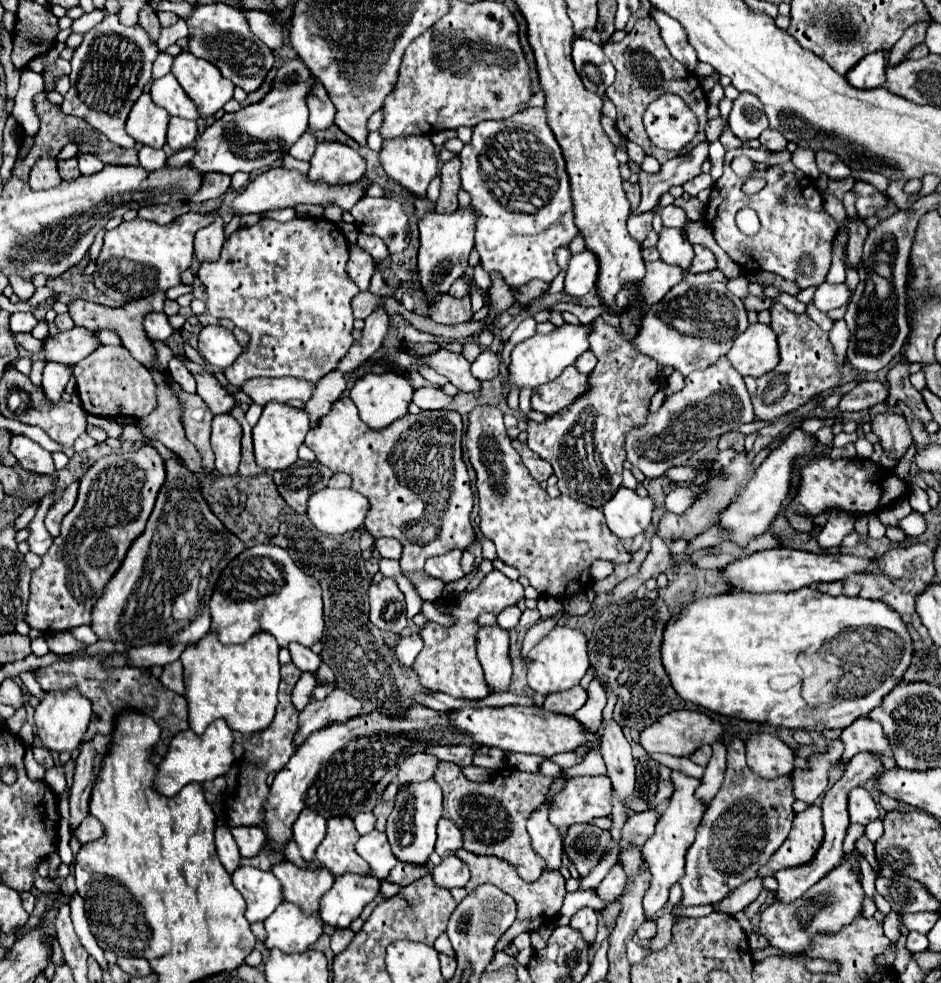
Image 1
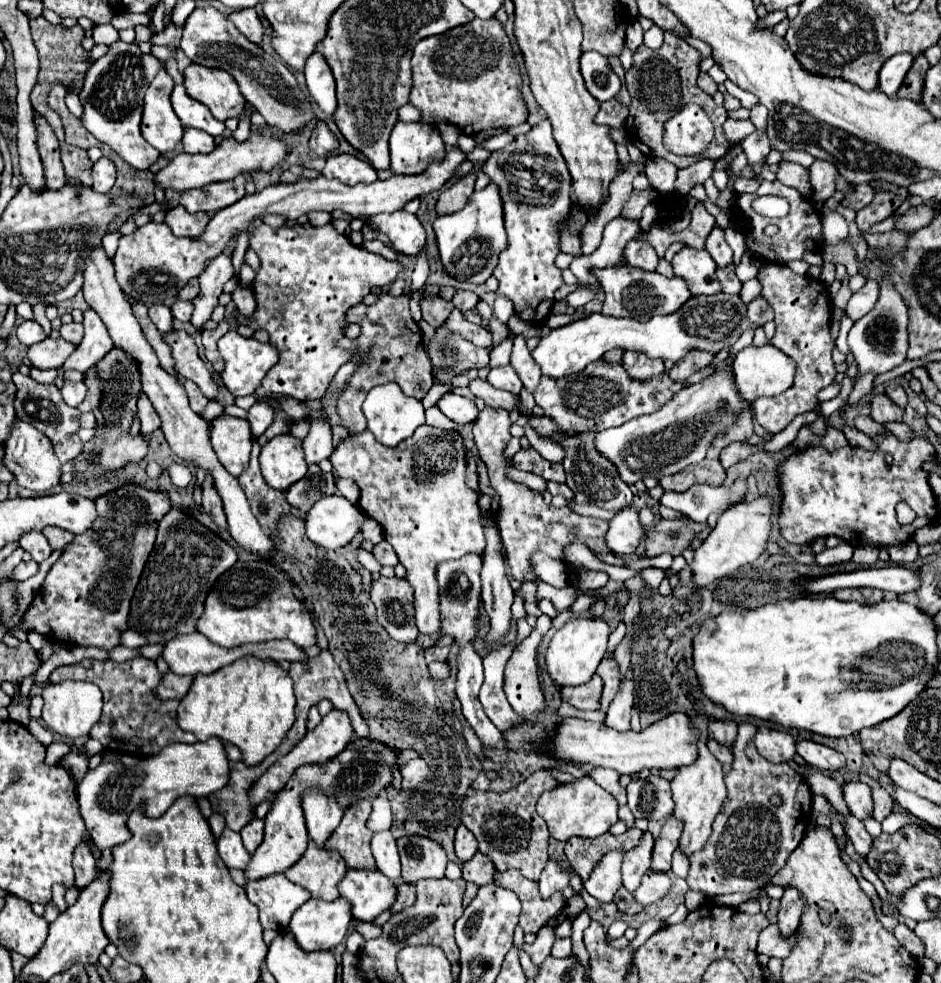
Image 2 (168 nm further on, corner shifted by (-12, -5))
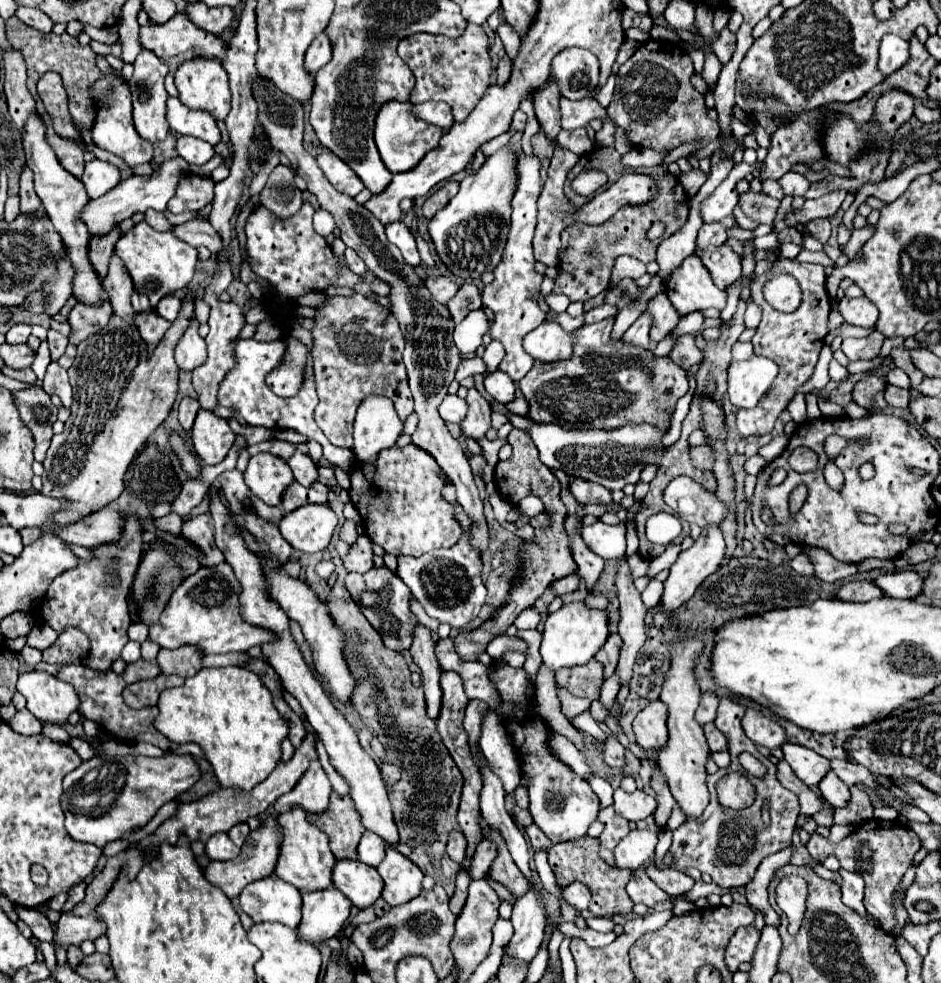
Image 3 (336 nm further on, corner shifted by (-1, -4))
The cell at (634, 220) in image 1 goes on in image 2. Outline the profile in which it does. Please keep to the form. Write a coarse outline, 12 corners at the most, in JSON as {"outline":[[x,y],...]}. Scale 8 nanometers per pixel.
{"outline":[[630,241],[630,267],[656,271],[656,251],[644,241]]}

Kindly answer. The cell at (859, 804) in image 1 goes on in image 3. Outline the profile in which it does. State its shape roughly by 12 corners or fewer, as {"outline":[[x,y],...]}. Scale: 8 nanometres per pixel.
{"outline":[[829,772],[821,796],[835,808],[849,804],[849,788]]}

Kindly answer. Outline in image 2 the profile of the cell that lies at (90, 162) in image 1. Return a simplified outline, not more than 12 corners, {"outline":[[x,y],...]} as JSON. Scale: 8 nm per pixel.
{"outline":[[106,157],[92,169],[94,191],[108,193],[116,181],[116,165]]}

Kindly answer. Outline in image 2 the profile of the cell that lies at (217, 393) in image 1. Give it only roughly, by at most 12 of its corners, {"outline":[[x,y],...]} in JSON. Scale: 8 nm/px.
{"outline":[[184,329],[164,335],[176,375],[194,381],[208,399],[218,387]]}

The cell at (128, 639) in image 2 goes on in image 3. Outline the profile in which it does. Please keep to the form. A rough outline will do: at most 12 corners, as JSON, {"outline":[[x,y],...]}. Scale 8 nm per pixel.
{"outline":[[145,624],[129,626],[129,640],[145,642],[147,626]]}

